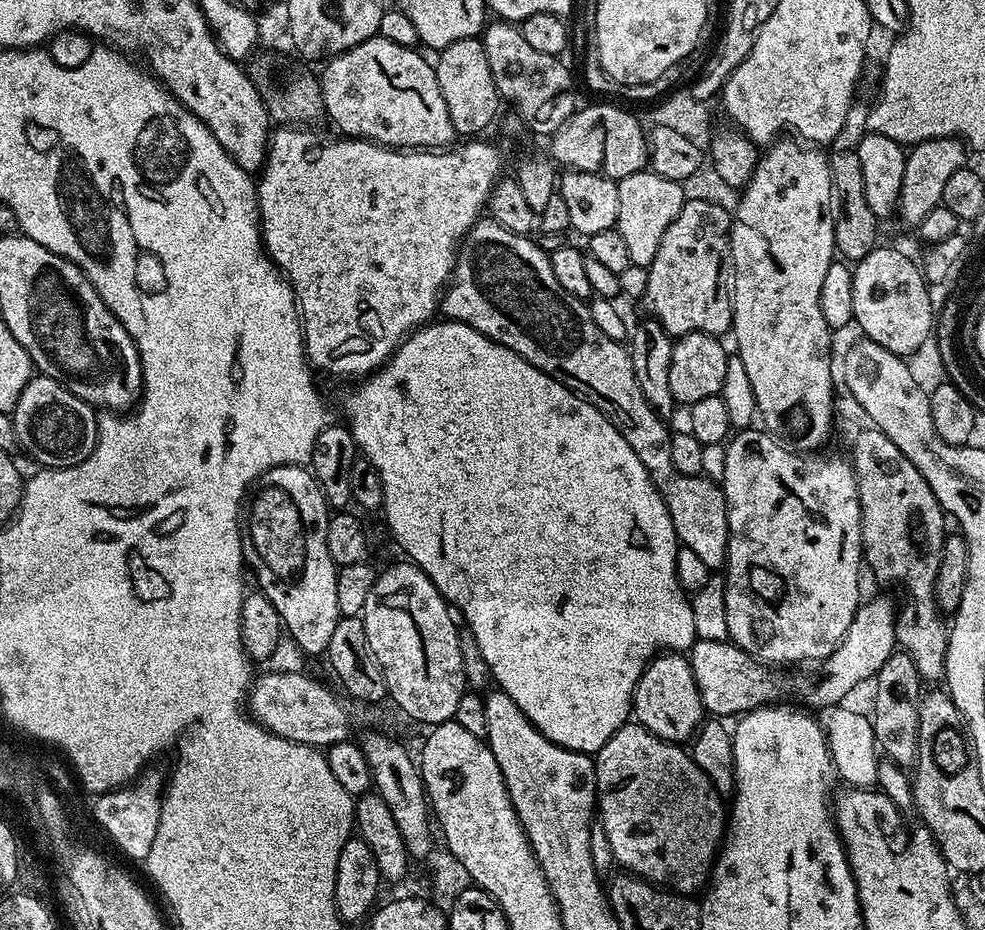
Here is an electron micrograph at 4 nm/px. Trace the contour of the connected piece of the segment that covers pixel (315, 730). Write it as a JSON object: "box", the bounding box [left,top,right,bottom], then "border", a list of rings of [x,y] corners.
{"box":[246,672,353,750],"border":[[[268,672],[265,676],[257,675],[246,704],[247,707],[248,704],[252,707],[250,715],[257,724],[270,729],[282,738],[293,740],[299,744],[308,744],[311,748],[327,750],[332,744],[347,740],[353,735],[351,733],[352,720],[348,717],[347,706],[326,685],[319,684],[318,681],[311,680],[310,677],[303,676],[300,672]]]}

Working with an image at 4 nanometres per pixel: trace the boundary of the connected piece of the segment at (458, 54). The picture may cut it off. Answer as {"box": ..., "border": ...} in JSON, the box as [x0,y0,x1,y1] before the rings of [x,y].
{"box":[434,36,502,138],"border":[[[471,36],[462,38],[462,42],[454,42],[450,46],[439,49],[437,60],[434,60],[438,90],[442,90],[442,98],[446,101],[446,110],[450,110],[450,122],[457,134],[464,138],[472,138],[483,128],[492,124],[496,111],[502,105],[501,97],[496,91],[490,61],[486,58],[483,39]]]}

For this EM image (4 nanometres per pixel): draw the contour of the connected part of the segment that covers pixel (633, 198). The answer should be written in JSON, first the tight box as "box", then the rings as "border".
{"box":[616,170,686,268],"border":[[[651,170],[635,172],[618,182],[616,229],[626,242],[630,264],[647,268],[654,262],[654,254],[658,254],[658,242],[662,242],[662,234],[670,230],[670,222],[674,222],[674,218],[678,218],[682,210],[686,199],[684,188],[681,181],[662,178]]]}

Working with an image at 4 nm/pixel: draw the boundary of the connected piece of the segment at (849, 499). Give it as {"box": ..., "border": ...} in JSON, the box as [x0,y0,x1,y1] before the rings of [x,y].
{"box":[722,430,862,666],"border":[[[740,430],[735,433],[727,441],[726,444],[726,470],[722,477],[722,487],[724,490],[724,501],[726,502],[726,514],[728,515],[728,553],[724,559],[724,568],[728,576],[723,577],[724,593],[726,594],[726,626],[728,627],[728,640],[741,648],[746,654],[750,654],[755,660],[760,661],[765,666],[780,666],[776,664],[804,664],[807,660],[816,660],[822,662],[836,649],[842,642],[842,638],[846,634],[846,626],[850,626],[850,622],[854,618],[856,609],[862,603],[862,595],[860,596],[860,568],[862,572],[862,545],[860,543],[860,499],[858,498],[858,486],[856,485],[856,475],[852,469],[851,459],[840,456],[820,456],[824,454],[801,454],[799,451],[793,450],[791,447],[785,446],[777,437],[769,434],[767,431],[759,430]]]}

